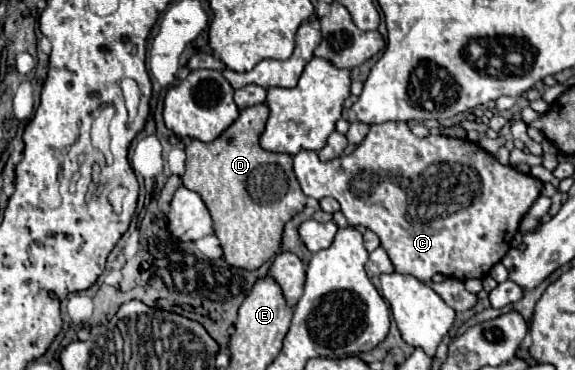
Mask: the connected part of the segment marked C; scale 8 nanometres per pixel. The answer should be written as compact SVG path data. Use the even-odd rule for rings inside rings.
M406 122L370 126L370 132L352 154L328 162L320 162L312 150L302 150L294 156L294 174L306 196L316 200L326 196L336 198L348 224L374 230L396 272L412 274L418 280L430 280L434 274L456 280L488 276L490 268L508 252L522 216L542 190L538 178L500 164L496 156L488 154L476 142L442 134L418 138L410 132Z

